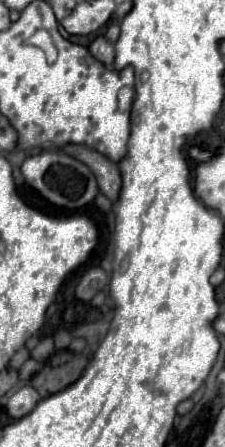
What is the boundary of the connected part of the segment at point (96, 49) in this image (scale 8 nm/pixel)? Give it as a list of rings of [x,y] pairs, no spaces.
[[[99,35],[99,37],[89,45],[89,51],[91,51],[93,57],[99,59],[101,63],[105,63],[105,65],[113,65],[115,49],[113,49],[113,45],[111,45],[103,35]]]

